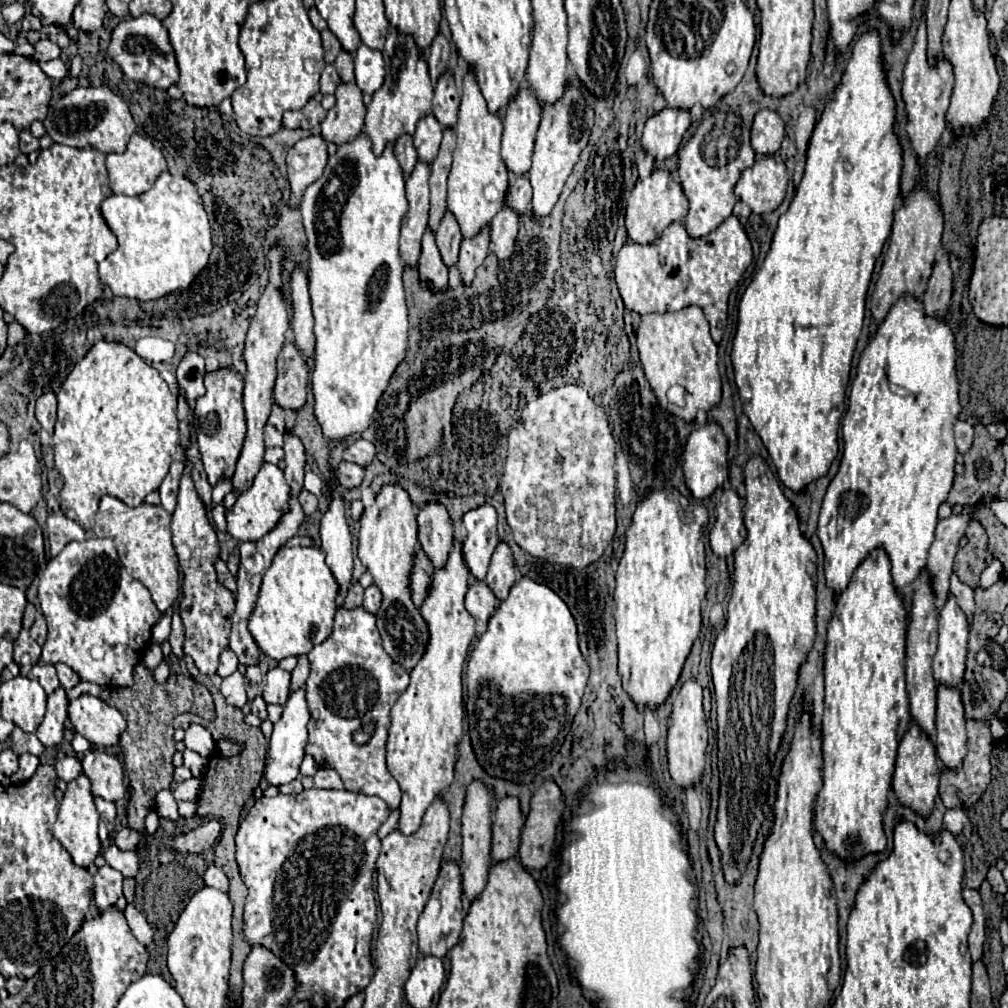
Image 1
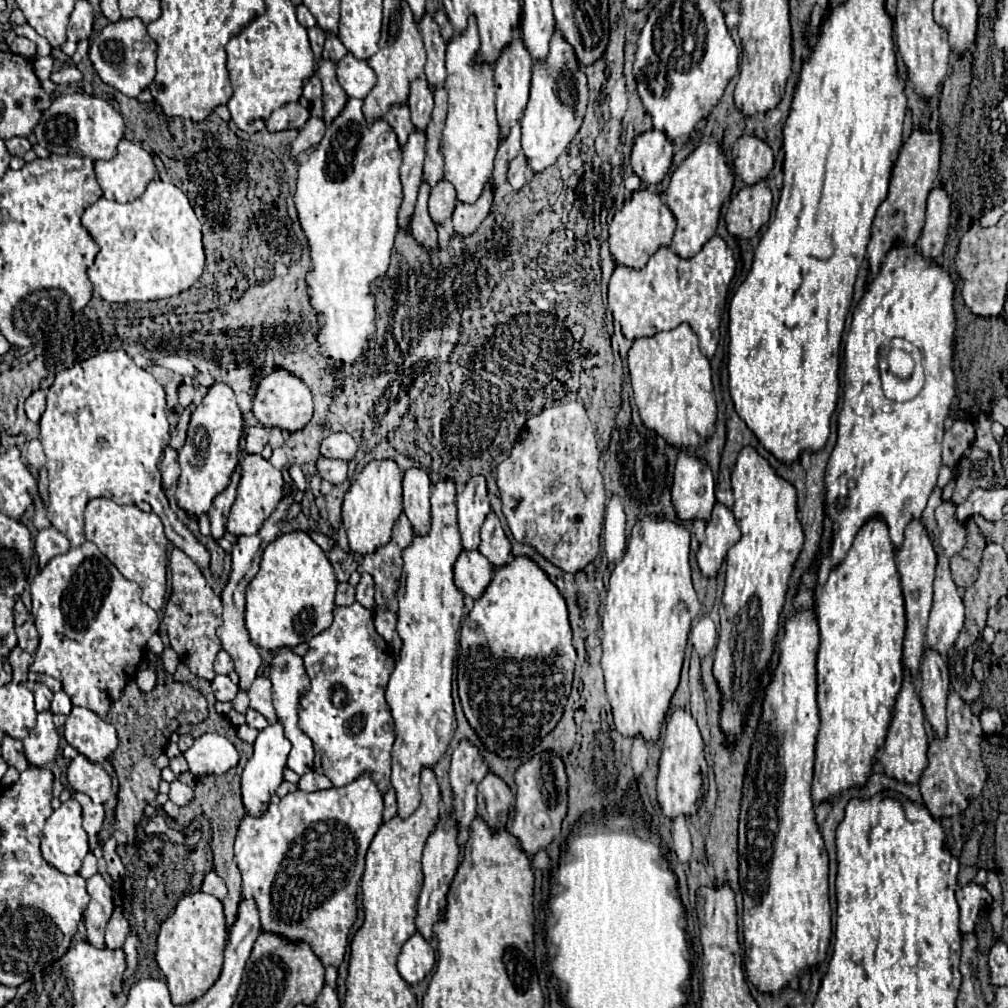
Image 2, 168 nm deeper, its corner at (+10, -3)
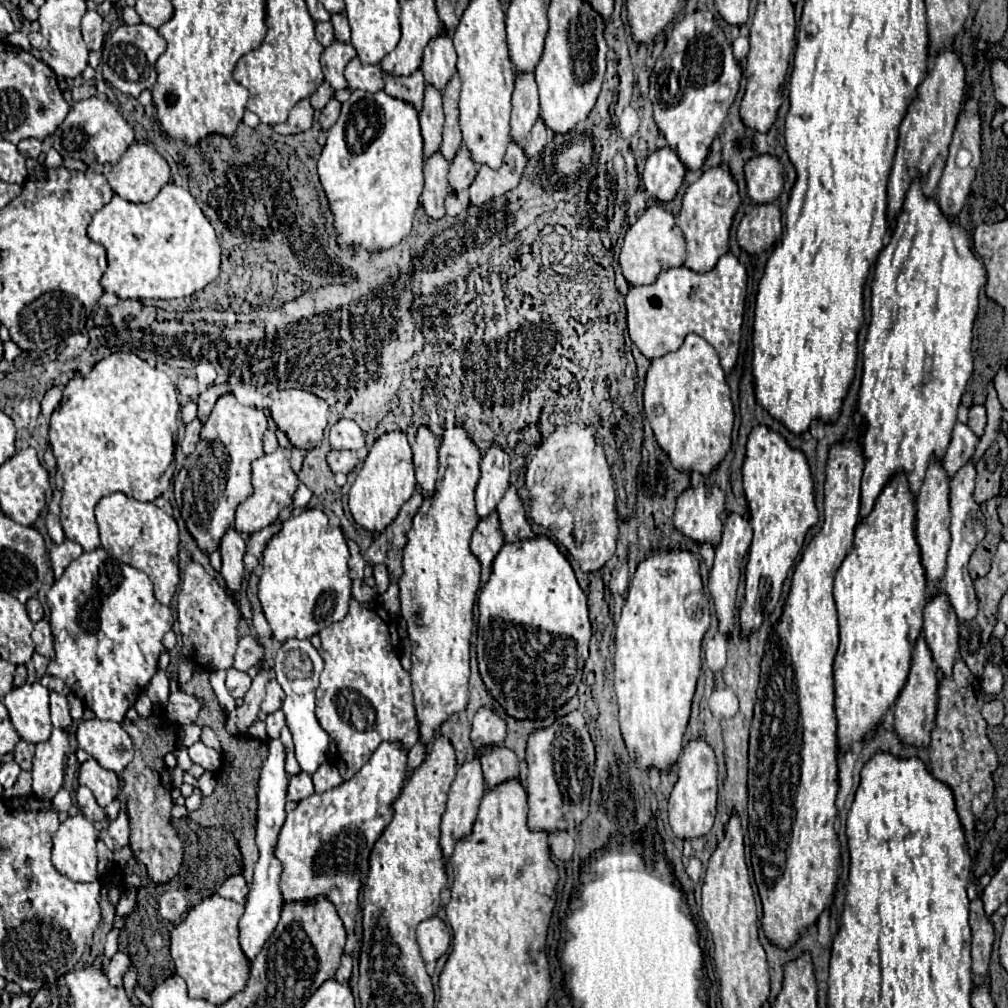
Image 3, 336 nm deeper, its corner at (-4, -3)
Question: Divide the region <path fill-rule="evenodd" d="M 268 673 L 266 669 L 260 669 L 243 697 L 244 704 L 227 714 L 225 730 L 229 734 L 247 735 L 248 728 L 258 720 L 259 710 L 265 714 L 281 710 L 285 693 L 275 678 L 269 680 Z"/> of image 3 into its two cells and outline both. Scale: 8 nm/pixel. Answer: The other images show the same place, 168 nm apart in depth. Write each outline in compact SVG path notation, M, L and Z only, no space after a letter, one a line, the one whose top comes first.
M260 669L252 678L250 689L243 697L244 704L227 714L225 730L229 734L247 735L248 728L258 720L258 712L261 710L261 703L266 695L266 684L269 683L268 673L266 669Z
M275 678L266 684L266 695L261 703L261 711L265 714L274 713L281 710L285 699L285 693Z

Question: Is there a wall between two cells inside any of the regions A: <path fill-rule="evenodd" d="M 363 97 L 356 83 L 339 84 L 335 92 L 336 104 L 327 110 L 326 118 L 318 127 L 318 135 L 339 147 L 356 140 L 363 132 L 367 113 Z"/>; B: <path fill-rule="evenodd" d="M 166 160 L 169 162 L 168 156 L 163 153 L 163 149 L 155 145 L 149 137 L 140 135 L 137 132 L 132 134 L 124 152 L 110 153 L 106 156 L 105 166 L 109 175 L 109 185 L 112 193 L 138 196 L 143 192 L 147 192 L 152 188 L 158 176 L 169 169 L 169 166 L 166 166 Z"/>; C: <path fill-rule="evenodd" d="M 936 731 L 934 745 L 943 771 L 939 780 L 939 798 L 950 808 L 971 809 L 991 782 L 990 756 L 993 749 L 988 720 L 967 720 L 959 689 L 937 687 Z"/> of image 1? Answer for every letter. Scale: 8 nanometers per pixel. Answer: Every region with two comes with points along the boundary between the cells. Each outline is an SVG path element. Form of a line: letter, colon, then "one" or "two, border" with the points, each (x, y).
A: one
B: one
C: two, border (967, 720), (965, 722), (966, 753), (961, 766), (955, 769), (943, 769)

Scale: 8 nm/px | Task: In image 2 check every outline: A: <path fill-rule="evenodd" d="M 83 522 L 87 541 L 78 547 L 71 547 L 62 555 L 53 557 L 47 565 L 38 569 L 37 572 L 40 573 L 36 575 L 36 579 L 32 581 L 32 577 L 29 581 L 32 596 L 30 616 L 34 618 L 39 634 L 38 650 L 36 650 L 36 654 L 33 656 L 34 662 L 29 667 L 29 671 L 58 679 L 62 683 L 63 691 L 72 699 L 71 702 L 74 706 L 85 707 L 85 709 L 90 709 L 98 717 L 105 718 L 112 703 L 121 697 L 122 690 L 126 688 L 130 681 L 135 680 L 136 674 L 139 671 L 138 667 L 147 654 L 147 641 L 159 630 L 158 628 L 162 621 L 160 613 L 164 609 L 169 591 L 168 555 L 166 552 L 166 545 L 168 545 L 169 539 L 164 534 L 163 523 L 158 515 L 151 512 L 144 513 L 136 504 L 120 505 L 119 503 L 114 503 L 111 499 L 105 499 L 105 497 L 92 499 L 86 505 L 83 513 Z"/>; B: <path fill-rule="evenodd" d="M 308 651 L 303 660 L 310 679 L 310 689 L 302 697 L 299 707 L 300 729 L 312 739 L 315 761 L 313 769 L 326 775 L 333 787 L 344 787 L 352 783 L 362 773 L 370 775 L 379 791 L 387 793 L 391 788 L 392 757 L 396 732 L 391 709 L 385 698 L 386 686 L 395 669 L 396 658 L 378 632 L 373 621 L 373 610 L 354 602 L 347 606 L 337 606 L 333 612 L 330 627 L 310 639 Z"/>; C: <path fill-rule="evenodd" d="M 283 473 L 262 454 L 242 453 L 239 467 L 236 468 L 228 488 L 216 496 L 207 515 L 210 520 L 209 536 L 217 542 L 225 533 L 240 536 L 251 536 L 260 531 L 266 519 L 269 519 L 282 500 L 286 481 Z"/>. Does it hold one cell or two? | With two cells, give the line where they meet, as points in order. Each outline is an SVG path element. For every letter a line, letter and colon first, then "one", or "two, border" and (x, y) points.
A: two, border (87, 541), (89, 540), (127, 578), (133, 580), (141, 589), (141, 599), (159, 613)
B: one
C: two, border (238, 467), (238, 482), (233, 502), (226, 516), (226, 531)

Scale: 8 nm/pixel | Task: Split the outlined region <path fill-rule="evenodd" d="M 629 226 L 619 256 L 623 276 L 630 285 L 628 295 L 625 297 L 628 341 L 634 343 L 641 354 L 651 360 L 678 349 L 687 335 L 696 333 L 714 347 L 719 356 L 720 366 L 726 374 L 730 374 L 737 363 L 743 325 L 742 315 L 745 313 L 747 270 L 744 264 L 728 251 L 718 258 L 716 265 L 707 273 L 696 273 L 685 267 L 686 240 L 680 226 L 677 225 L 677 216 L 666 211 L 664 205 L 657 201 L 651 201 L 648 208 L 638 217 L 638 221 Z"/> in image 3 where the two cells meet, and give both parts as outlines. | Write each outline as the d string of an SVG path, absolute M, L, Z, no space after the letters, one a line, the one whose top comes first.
M651 201L648 208L638 217L638 221L629 226L622 243L622 250L620 250L619 265L630 286L651 285L662 271L684 264L687 255L684 234L680 230L680 226L677 225L677 216L666 211L664 205L660 205L660 202Z
M728 251L718 258L716 265L707 273L696 273L682 264L662 271L651 285L630 286L628 295L625 297L628 312L626 320L628 341L634 343L641 354L651 360L678 349L687 335L696 333L714 347L719 356L720 366L726 374L730 374L737 363L739 354L742 315L745 313L744 301L747 296L746 271L738 257Z

